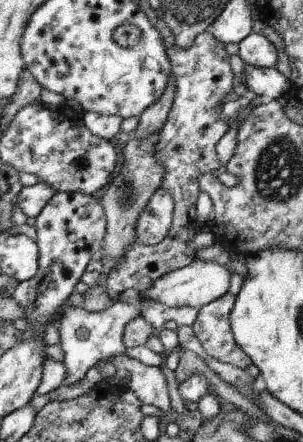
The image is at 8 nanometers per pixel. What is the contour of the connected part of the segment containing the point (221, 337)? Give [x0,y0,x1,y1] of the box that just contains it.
[192,292,251,370]

